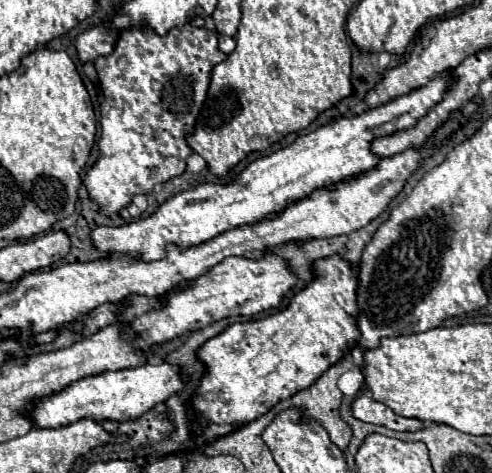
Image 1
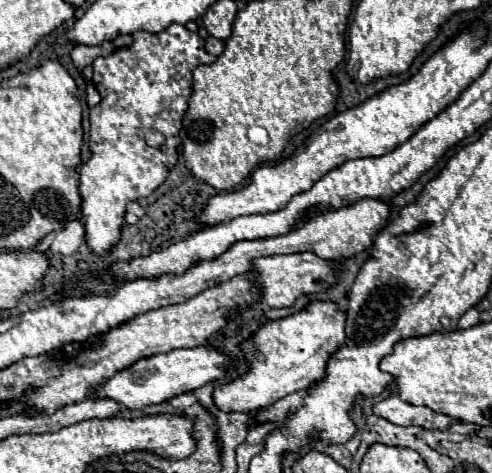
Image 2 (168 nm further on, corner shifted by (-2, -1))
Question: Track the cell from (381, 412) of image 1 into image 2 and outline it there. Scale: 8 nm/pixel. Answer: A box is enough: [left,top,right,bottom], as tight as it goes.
[373,396,453,430]

